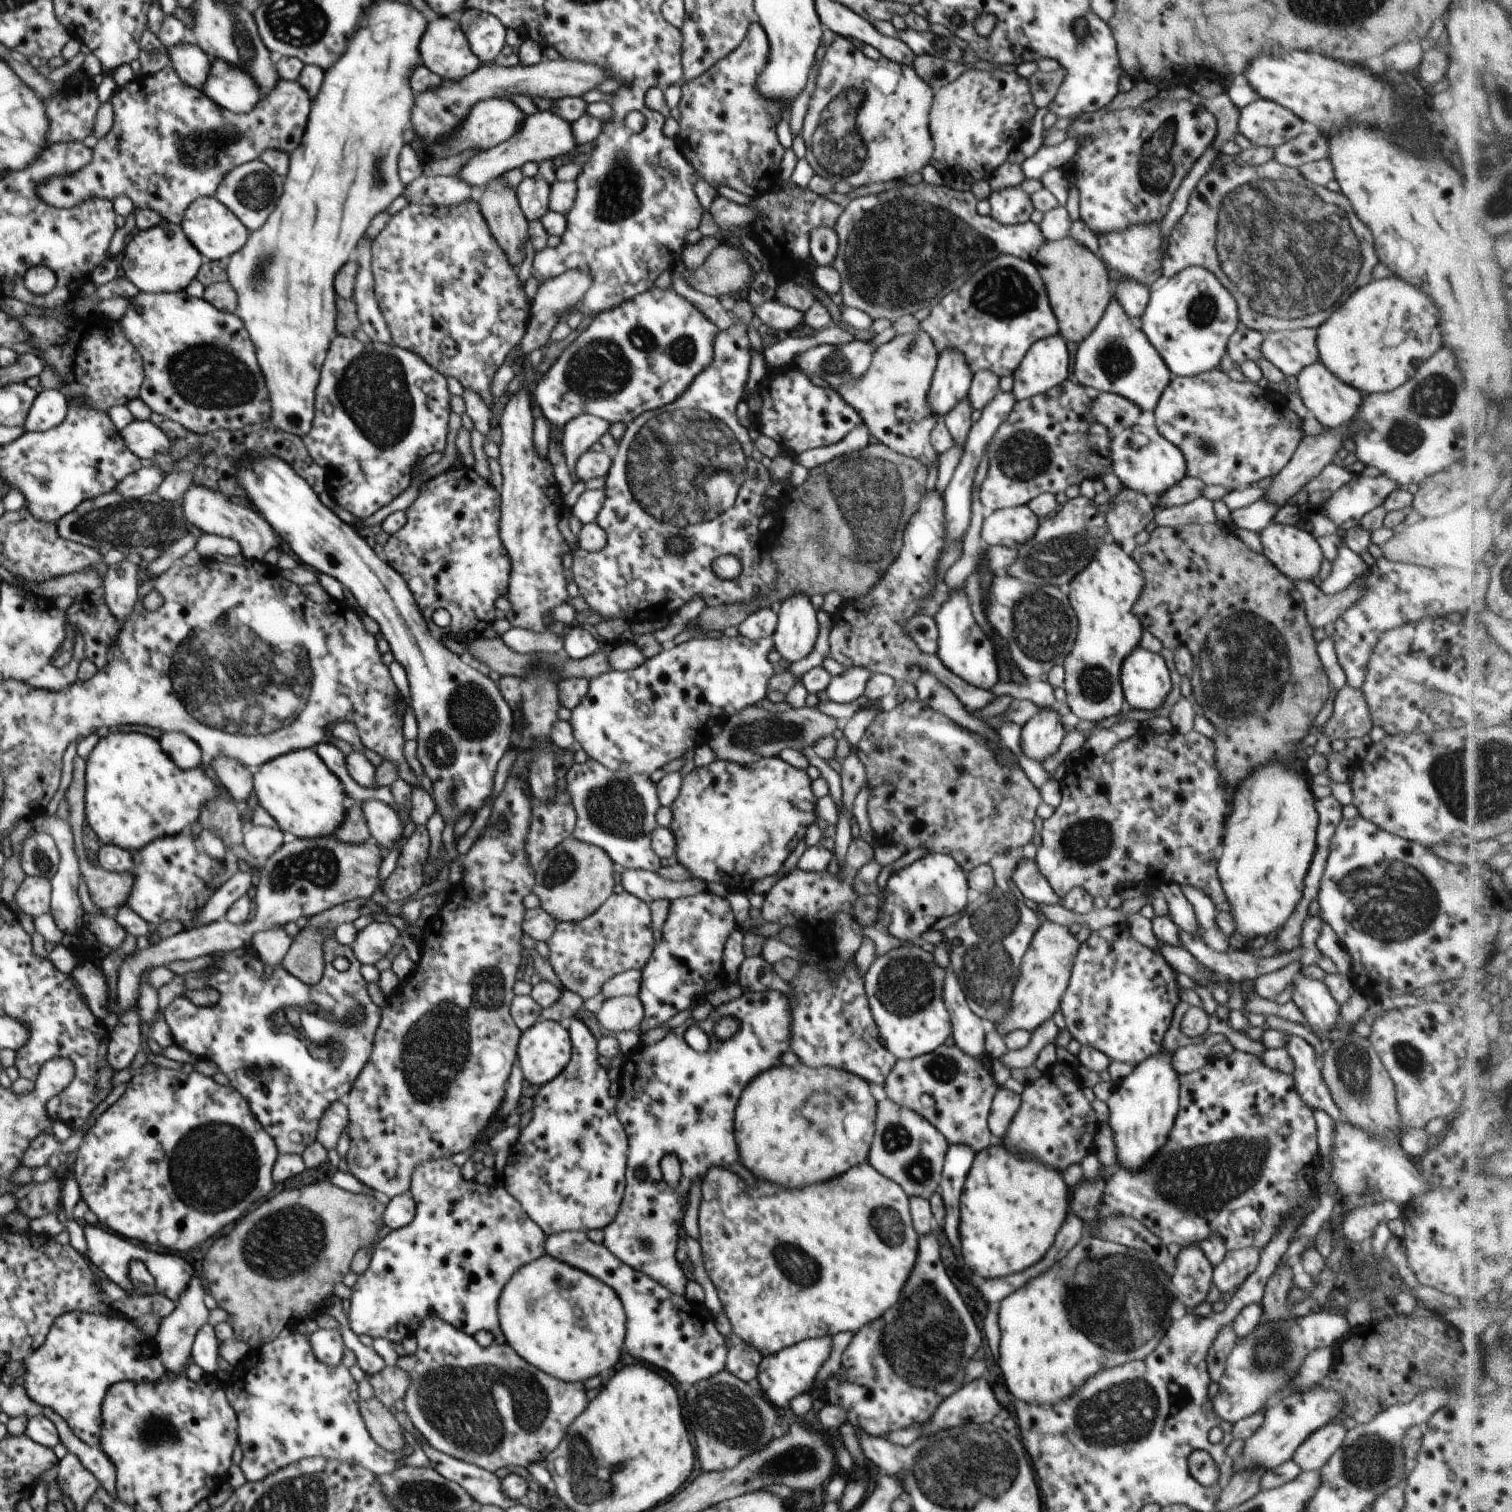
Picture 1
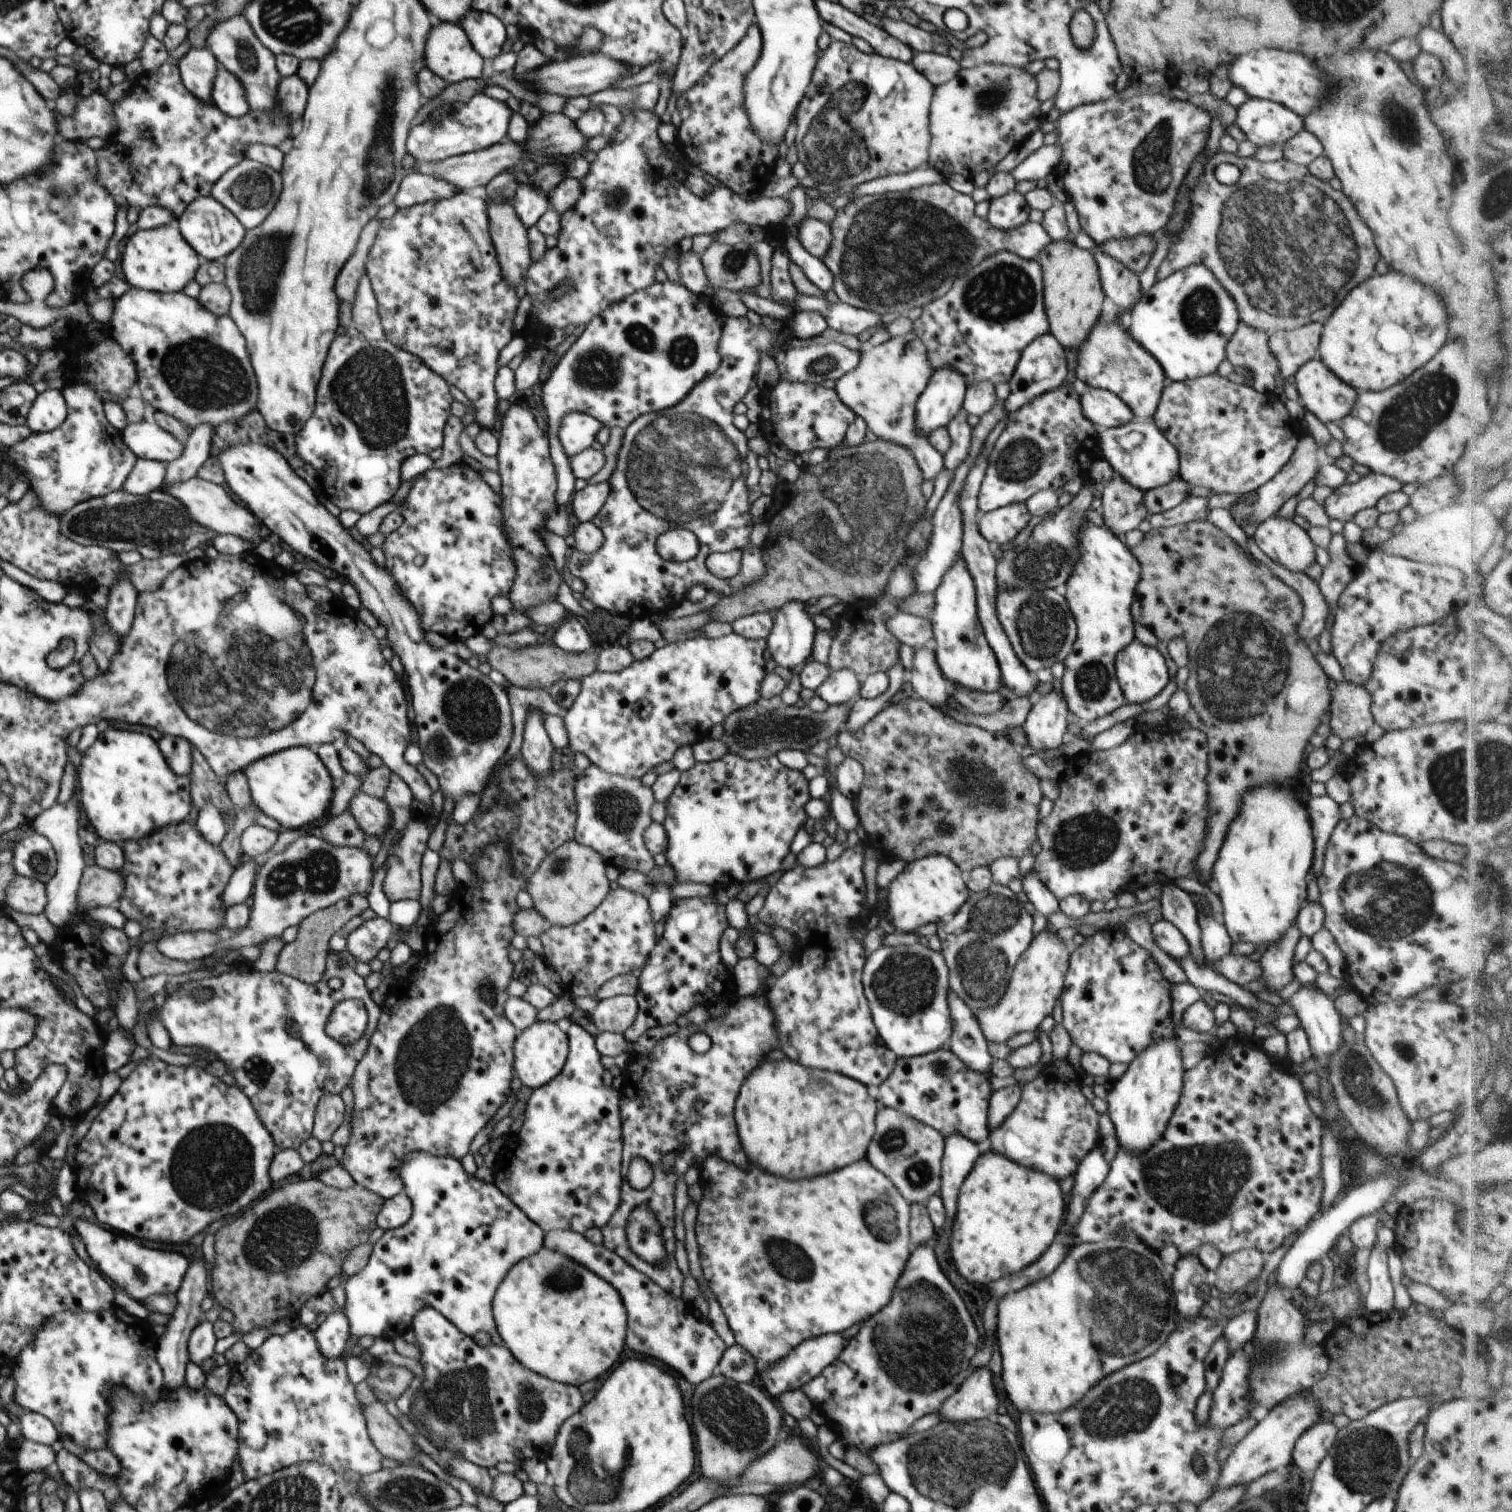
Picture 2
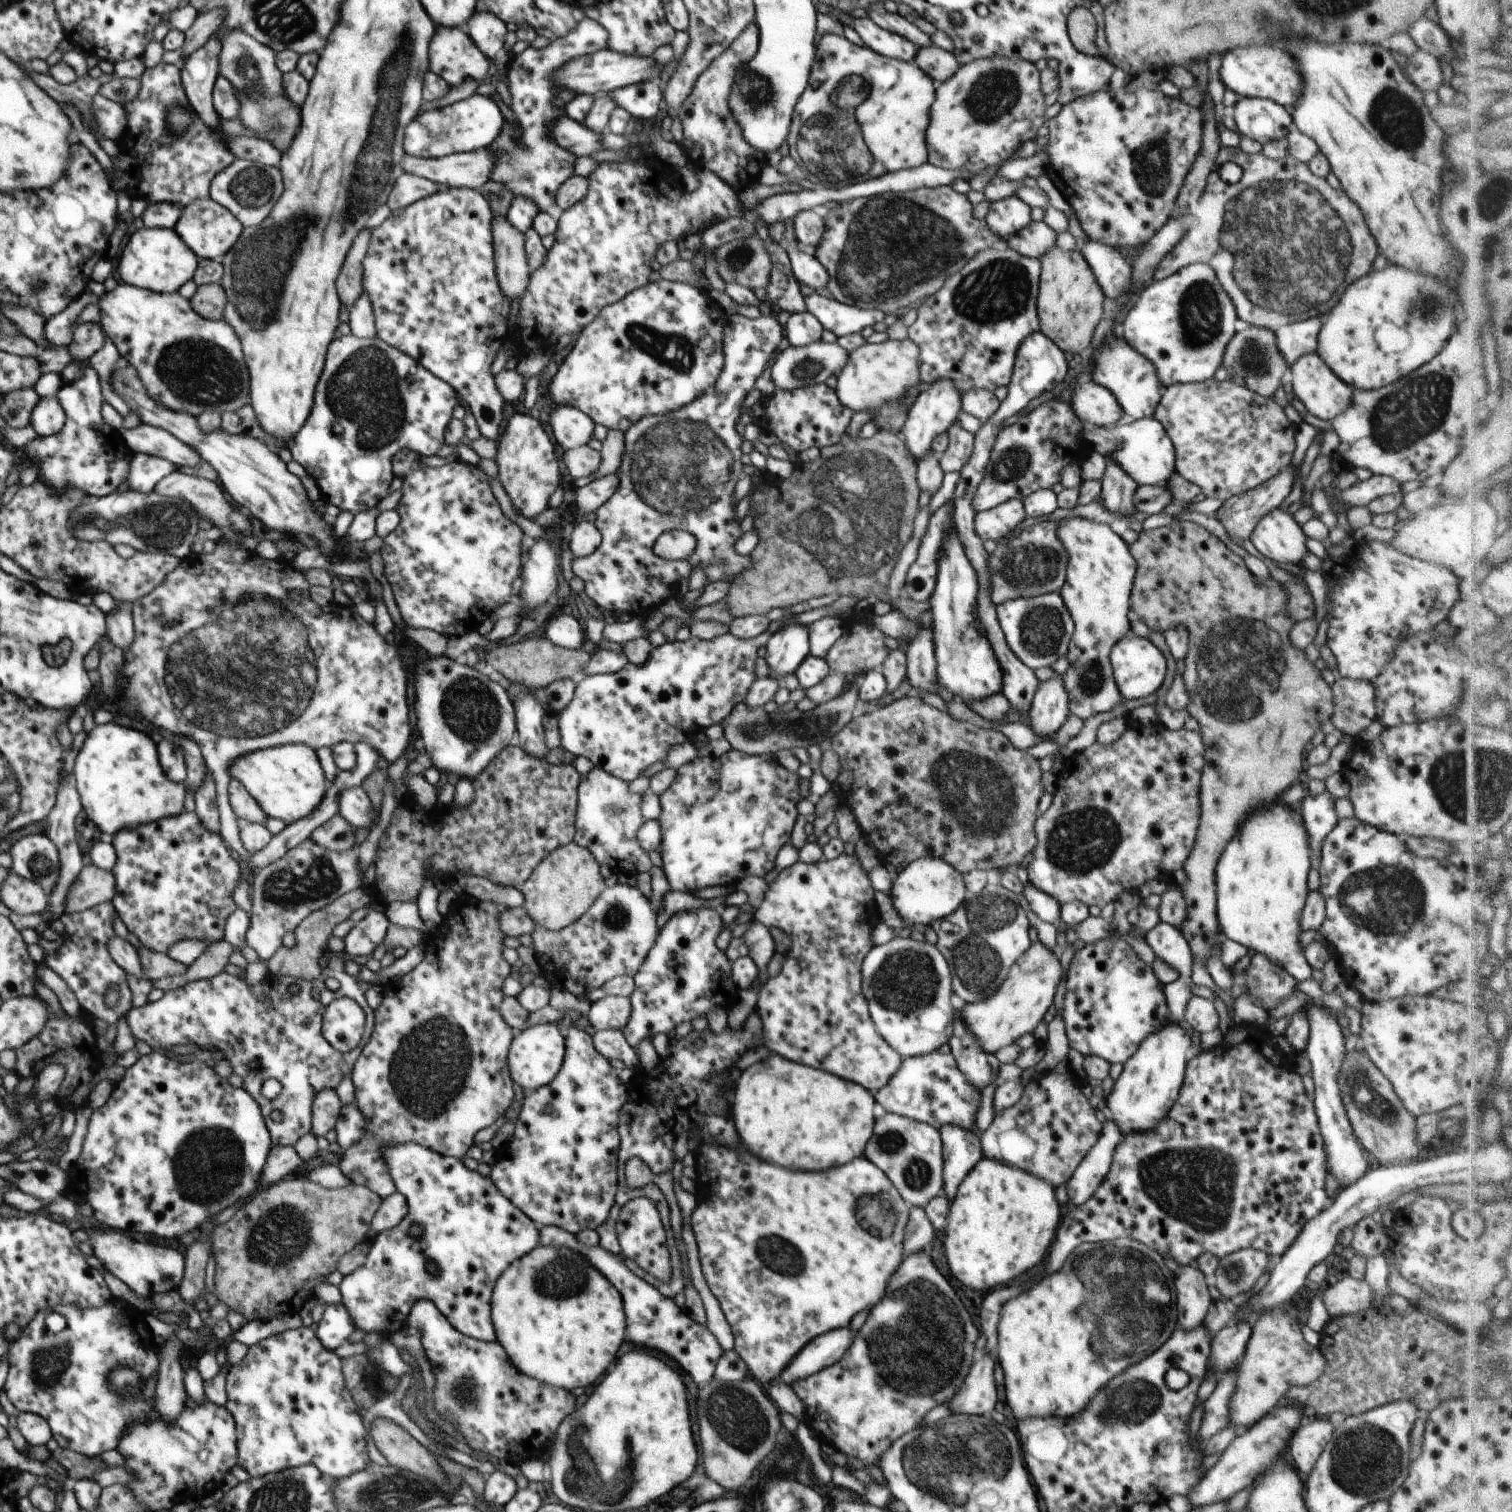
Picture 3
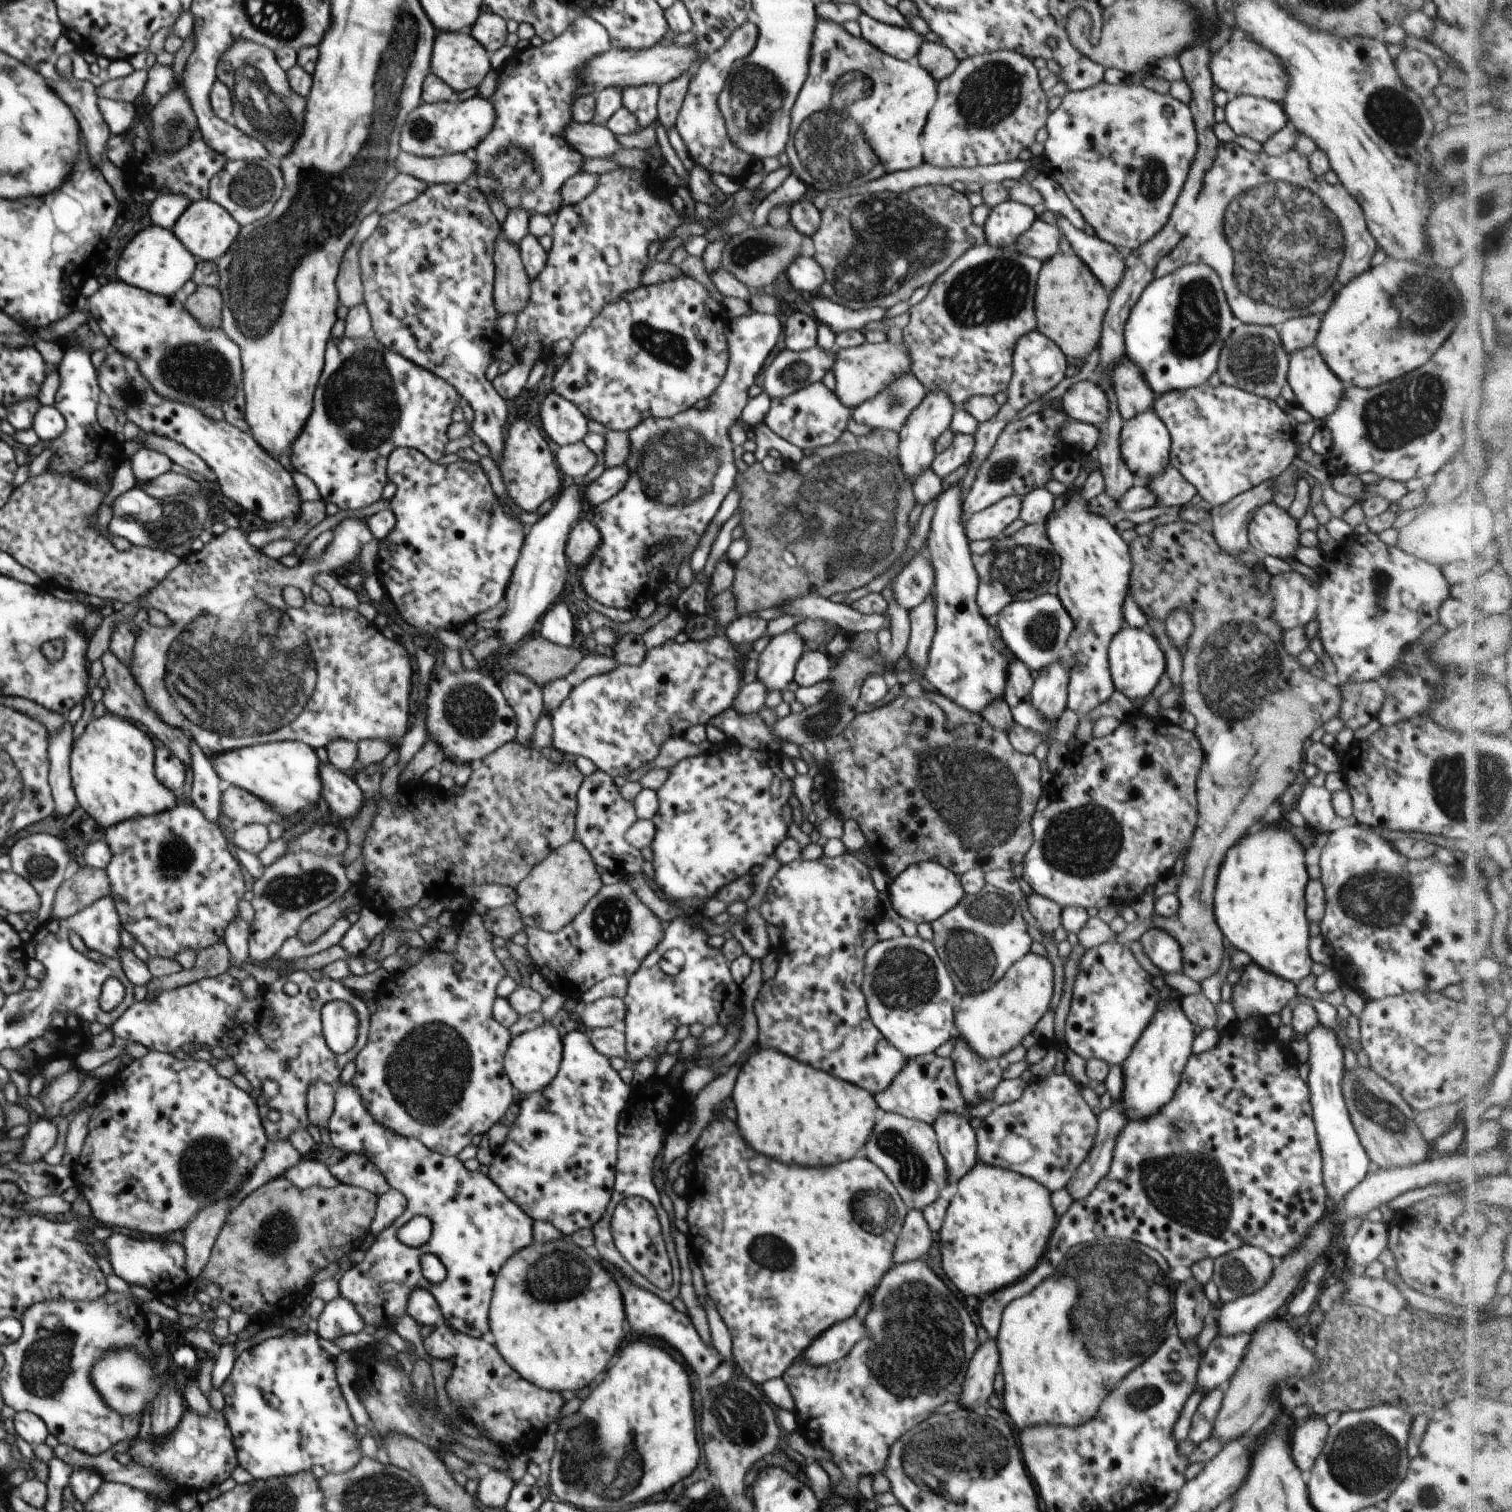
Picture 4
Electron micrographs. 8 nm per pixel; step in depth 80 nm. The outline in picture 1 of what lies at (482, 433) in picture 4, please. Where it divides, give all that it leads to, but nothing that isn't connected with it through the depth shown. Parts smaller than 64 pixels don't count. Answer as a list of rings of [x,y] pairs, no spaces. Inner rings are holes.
[[[473,200],[459,205],[452,205],[451,207],[409,204],[390,217],[387,225],[374,238],[371,251],[375,295],[379,309],[382,311],[384,320],[391,332],[392,343],[419,354],[428,365],[435,368],[440,374],[443,374],[446,378],[448,376],[457,378],[464,389],[476,391],[484,401],[491,404],[494,397],[489,389],[492,377],[500,365],[506,364],[507,356],[514,350],[514,346],[518,345],[524,338],[532,302],[528,299],[524,287],[520,279],[518,279],[518,270],[511,267],[511,262],[507,259],[504,249],[492,236],[488,223],[480,212],[479,204]]]

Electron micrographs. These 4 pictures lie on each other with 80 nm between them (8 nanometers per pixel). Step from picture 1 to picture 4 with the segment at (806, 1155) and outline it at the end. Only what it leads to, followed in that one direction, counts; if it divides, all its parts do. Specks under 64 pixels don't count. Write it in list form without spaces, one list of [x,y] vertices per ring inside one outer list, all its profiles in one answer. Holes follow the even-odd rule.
[[[762,1048],[742,1064],[731,1096],[732,1107],[737,1112],[735,1123],[739,1133],[746,1142],[752,1144],[754,1150],[772,1158],[780,1158],[786,1164],[796,1162],[806,1166],[828,1166],[854,1158],[874,1128],[874,1112],[878,1108],[875,1098],[866,1089],[777,1050]]]

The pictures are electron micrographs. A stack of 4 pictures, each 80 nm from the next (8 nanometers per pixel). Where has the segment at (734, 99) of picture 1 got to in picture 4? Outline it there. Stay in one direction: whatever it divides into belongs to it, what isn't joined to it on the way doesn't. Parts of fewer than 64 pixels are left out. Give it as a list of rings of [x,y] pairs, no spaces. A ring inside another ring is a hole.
[[[748,20],[744,25],[734,30],[721,49],[701,62],[689,82],[688,92],[680,107],[675,124],[696,165],[700,165],[712,173],[718,172],[718,174],[730,176],[730,178],[738,180],[741,186],[752,173],[751,165],[756,158],[738,148],[729,137],[725,118],[719,107],[719,96],[725,89],[734,62],[749,56],[756,46],[758,35],[758,27]]]

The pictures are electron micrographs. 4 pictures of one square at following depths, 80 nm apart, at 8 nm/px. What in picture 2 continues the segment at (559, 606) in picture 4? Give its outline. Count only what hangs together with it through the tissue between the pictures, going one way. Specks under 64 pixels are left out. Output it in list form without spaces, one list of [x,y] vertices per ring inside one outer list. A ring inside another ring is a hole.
[[[570,616],[562,624],[556,626],[556,632],[552,634],[552,640],[555,646],[566,654],[578,655],[595,648],[592,637],[575,616]]]

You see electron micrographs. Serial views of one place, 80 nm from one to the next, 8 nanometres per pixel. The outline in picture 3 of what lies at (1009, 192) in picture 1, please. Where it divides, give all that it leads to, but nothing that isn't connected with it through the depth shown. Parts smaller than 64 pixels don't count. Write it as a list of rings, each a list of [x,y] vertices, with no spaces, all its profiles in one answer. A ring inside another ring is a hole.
[[[1014,194],[991,202],[984,219],[992,232],[1005,238],[1030,224],[1030,211],[1031,208]]]

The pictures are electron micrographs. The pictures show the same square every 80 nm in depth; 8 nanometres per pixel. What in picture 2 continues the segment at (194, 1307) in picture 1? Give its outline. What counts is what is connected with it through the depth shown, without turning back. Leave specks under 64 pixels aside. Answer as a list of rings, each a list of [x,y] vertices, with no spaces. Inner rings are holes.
[[[204,1259],[189,1261],[189,1267],[177,1290],[177,1307],[171,1314],[168,1323],[165,1324],[164,1333],[159,1337],[157,1349],[157,1361],[163,1370],[164,1390],[169,1393],[175,1393],[177,1388],[185,1382],[185,1370],[190,1361],[188,1341],[192,1331],[205,1323],[208,1318],[207,1311],[203,1309],[202,1301],[207,1297],[208,1290],[208,1264]]]

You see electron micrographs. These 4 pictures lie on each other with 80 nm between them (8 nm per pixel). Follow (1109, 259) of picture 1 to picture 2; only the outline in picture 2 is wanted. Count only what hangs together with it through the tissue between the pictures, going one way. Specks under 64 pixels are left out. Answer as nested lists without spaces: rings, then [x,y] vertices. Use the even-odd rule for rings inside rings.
[[[1140,233],[1128,238],[1108,239],[1099,248],[1127,269],[1140,274],[1152,260],[1157,242],[1157,236]]]

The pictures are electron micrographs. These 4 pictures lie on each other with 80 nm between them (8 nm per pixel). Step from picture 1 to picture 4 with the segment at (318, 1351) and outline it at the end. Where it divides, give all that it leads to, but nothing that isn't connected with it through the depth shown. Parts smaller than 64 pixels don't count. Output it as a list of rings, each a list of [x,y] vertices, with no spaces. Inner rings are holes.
[[[342,1296],[325,1304],[317,1324],[318,1336],[331,1341],[344,1334],[360,1332],[365,1325],[354,1305]]]

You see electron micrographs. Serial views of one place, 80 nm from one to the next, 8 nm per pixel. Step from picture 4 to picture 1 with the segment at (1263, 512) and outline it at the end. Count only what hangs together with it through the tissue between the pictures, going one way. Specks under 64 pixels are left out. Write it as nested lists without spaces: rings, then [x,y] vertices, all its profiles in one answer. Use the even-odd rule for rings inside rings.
[[[1272,522],[1259,534],[1259,537],[1263,555],[1291,581],[1313,582],[1314,578],[1318,576],[1324,555],[1316,537],[1311,532],[1302,529],[1298,524],[1283,525]]]

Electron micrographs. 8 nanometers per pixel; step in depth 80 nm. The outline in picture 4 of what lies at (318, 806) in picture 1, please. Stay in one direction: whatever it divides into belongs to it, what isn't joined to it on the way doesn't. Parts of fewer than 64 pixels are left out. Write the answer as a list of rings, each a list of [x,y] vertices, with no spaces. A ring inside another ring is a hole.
[[[278,741],[231,750],[210,759],[224,785],[236,785],[263,800],[283,817],[314,807],[323,787],[316,751],[300,741]]]

